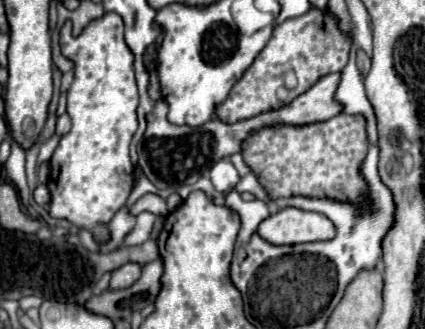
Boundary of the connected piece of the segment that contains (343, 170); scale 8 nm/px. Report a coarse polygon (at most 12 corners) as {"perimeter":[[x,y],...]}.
{"perimeter":[[362,117],[264,127],[244,161],[272,199],[356,199]]}

